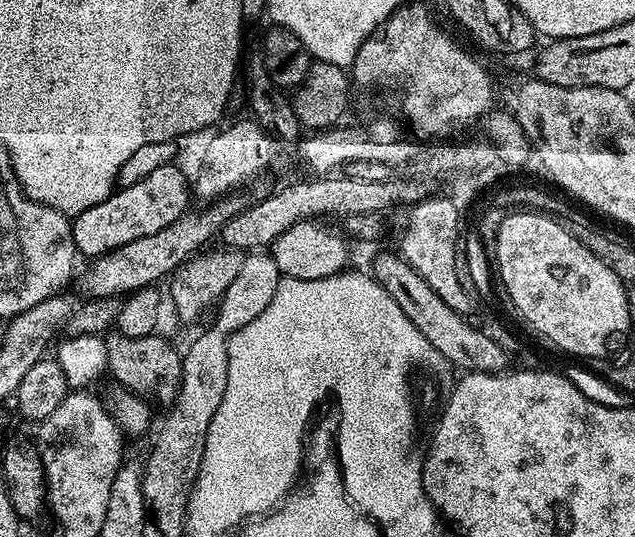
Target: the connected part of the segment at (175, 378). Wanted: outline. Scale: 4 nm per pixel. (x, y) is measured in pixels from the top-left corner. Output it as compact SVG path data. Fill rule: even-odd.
M113 330L104 337L107 358L109 359L108 371L122 384L122 389L136 394L142 398L154 396L162 400L162 405L172 404L177 396L177 389L181 386L181 357L180 351L176 352L161 334L131 338L123 333Z

